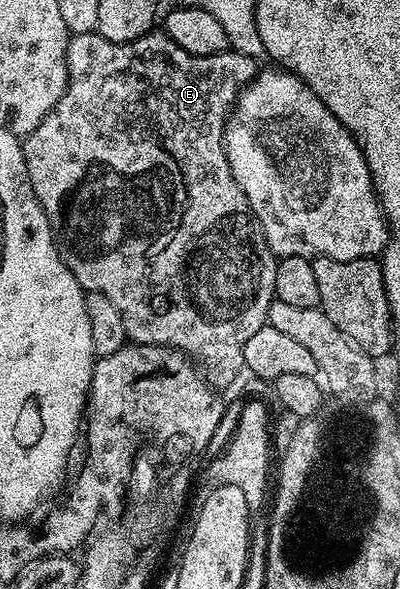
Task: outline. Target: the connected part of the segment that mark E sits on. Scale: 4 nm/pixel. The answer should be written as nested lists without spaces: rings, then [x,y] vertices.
[[[162,30],[148,31],[126,44],[108,42],[108,38],[97,31],[76,34],[68,42],[68,82],[60,102],[56,102],[44,122],[40,122],[40,126],[36,126],[36,130],[32,130],[32,134],[22,140],[22,153],[32,190],[54,231],[58,254],[68,270],[72,270],[83,292],[104,294],[104,298],[109,298],[116,305],[116,310],[120,310],[120,318],[124,318],[126,335],[133,343],[175,348],[203,365],[211,364],[226,380],[232,379],[234,367],[242,364],[244,342],[248,342],[256,330],[267,327],[266,315],[268,306],[274,300],[276,266],[279,262],[279,257],[275,256],[264,238],[252,206],[248,206],[244,190],[240,190],[236,178],[232,178],[224,143],[226,121],[230,119],[239,92],[258,75],[258,63],[255,57],[233,50],[217,52],[211,56],[188,54],[188,50],[172,42],[172,38]]]

